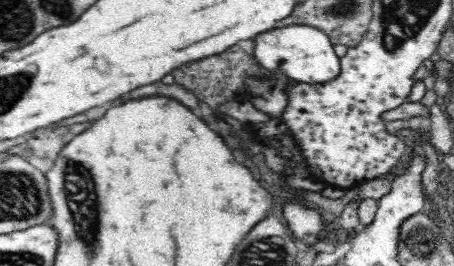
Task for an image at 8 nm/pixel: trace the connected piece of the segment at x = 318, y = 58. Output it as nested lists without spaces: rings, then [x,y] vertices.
[[[277,26],[255,38],[257,62],[275,76],[285,76],[293,84],[327,84],[341,74],[341,58],[333,50],[331,38],[315,26]]]

